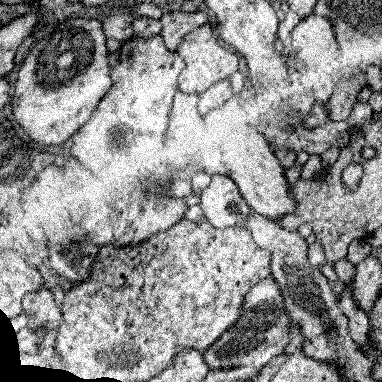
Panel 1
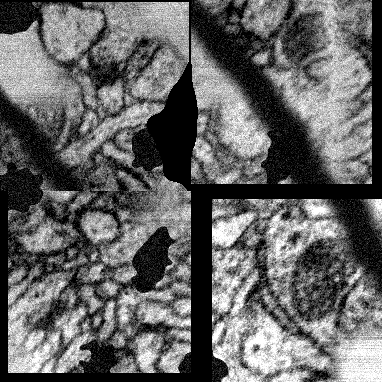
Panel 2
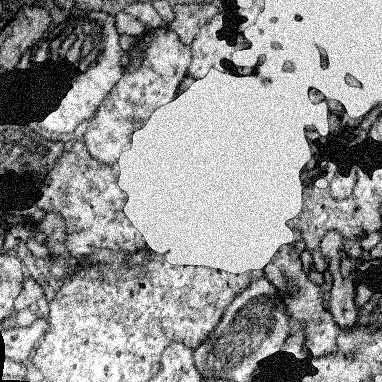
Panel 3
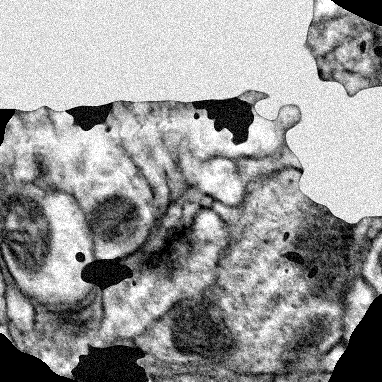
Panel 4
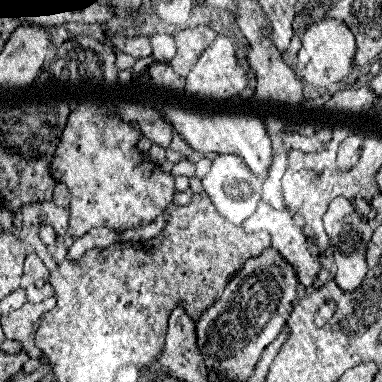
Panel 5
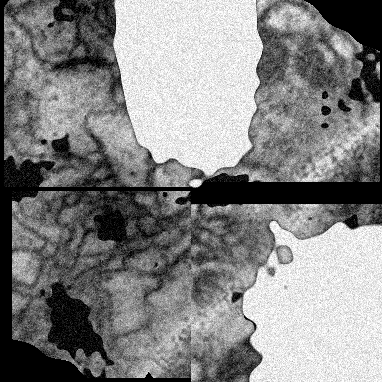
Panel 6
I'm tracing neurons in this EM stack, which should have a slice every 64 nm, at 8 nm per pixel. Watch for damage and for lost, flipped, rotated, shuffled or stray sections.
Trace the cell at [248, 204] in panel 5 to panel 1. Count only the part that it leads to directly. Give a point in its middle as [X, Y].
[224, 205]

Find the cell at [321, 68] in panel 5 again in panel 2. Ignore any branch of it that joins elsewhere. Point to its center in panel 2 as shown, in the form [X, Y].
[100, 228]

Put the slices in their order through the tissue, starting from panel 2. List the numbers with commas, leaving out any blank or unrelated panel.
2, 6, 4, 1, 3, 5

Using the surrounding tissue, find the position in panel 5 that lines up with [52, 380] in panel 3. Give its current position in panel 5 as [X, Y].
[55, 361]

